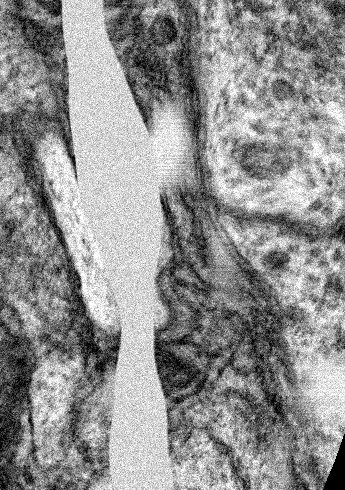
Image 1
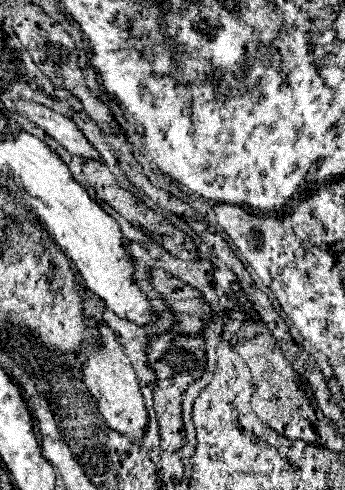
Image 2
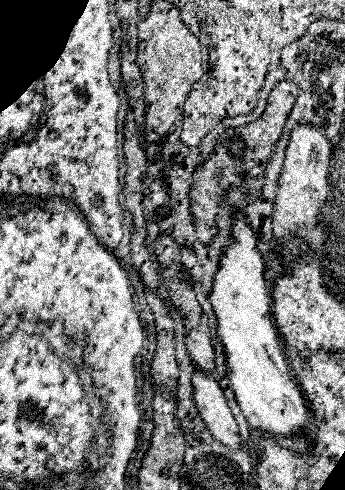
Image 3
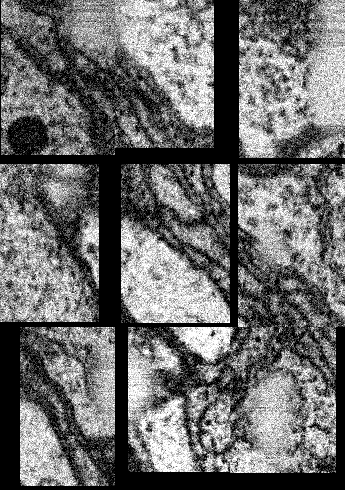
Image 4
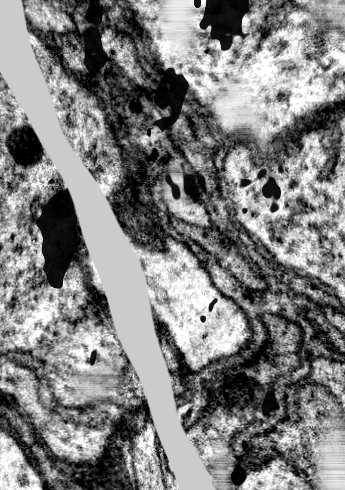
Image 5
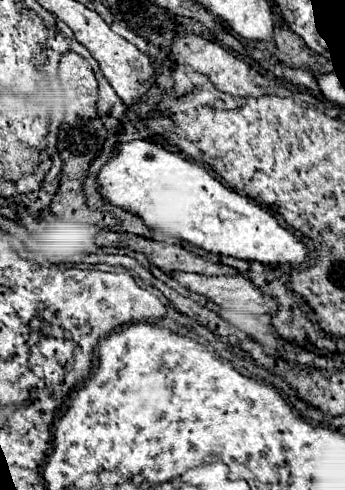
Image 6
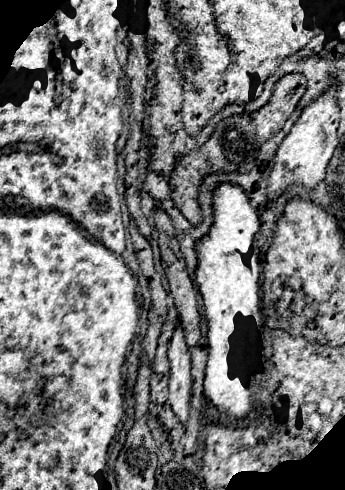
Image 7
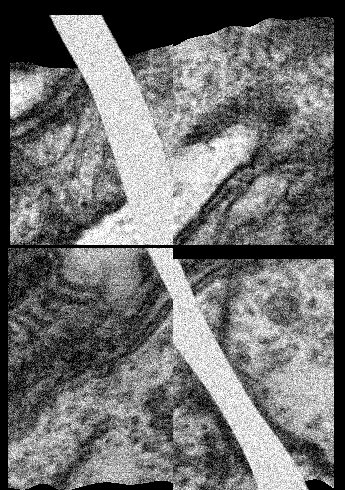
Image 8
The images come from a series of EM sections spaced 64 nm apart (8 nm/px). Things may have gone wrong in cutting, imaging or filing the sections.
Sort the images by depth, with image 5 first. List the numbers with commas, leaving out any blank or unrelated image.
5, 4, 6, 8, 1, 7, 2, 3

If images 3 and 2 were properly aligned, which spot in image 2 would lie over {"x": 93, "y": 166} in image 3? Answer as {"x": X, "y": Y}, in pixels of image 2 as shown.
{"x": 277, "y": 269}

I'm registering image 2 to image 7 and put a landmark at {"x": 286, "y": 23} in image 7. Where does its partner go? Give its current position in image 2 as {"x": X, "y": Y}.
{"x": 221, "y": 488}

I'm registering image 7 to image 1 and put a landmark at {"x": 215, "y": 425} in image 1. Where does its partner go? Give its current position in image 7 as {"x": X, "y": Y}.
{"x": 227, "y": 64}

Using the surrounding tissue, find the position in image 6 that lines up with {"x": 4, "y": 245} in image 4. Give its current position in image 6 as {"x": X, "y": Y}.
{"x": 310, "y": 179}

